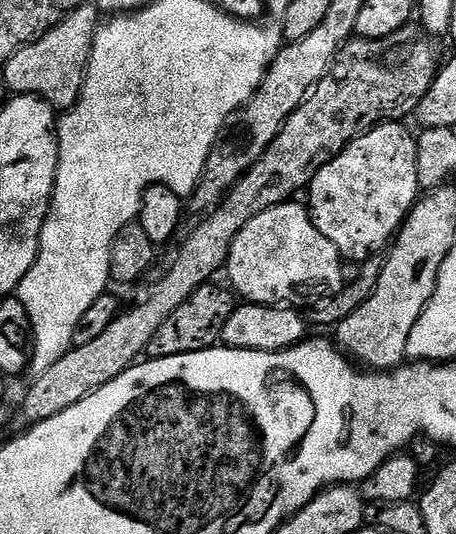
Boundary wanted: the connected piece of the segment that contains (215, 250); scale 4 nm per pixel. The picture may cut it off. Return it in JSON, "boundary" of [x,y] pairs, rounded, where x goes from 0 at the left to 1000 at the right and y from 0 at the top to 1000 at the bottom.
{"boundary":[[[901,39],[851,69],[779,69],[754,82],[741,94],[741,107],[726,122],[724,135],[689,161],[678,182],[636,213],[632,227],[623,227],[614,249],[588,272],[579,290],[526,330],[511,354],[487,371],[485,380],[467,395],[436,408],[443,412],[408,442],[397,442],[401,448],[393,463],[371,464],[375,470],[355,493],[355,509],[305,549],[303,567],[261,586],[246,601],[246,609],[237,609],[237,616],[219,624],[219,631],[193,639],[193,646],[156,648],[154,655],[140,661],[140,669],[132,669],[132,676],[114,684],[114,691],[96,691],[96,699],[79,704],[72,712],[77,717],[57,732],[57,749],[50,751],[48,764],[35,770],[37,790],[42,785],[44,790],[57,792],[48,796],[72,796],[105,788],[105,781],[123,781],[123,773],[158,766],[158,758],[184,751],[184,743],[237,721],[237,713],[263,706],[263,699],[272,699],[320,665],[320,648],[333,639],[333,631],[342,631],[342,616],[351,616],[351,609],[360,609],[360,601],[368,601],[368,594],[377,594],[377,586],[386,586],[386,579],[395,579],[395,571],[412,564],[412,556],[432,537],[458,532],[467,524],[461,521],[476,507],[480,513],[489,506],[518,436],[526,436],[526,429],[535,429],[535,421],[553,414],[553,406],[616,380],[638,378],[651,367],[645,365],[651,358],[669,360],[689,337],[697,315],[735,298],[774,260],[789,258],[798,247],[827,238],[840,227],[882,227],[888,225],[888,215],[906,217],[930,174],[939,174],[952,142],[965,131],[965,110],[952,105],[952,81],[954,75],[934,64],[923,47]]]}

